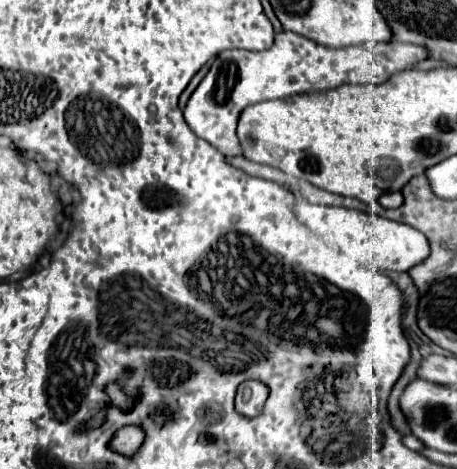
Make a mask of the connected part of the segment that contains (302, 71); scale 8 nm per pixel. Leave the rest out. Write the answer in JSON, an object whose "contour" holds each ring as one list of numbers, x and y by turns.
{"contour":[[281,31,275,35,273,47,265,51,223,51,213,61,209,73,199,83,195,93,191,95,185,107,185,121,191,131,213,147,217,147,223,155,241,157,243,149,239,147,237,137,237,119,243,107,259,101,281,99,293,93,303,91,323,91,337,87,341,83,383,83,389,75,407,69,409,65,427,59,427,49,415,47,411,43,379,43,373,45,371,51,357,47,329,49,317,45,297,33]]}

